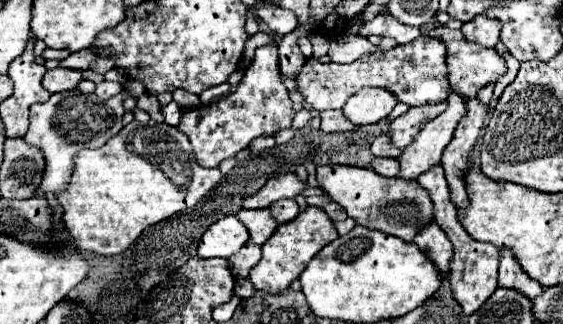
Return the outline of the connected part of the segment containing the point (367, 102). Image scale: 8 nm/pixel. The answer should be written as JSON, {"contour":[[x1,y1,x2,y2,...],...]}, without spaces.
{"contour":[[362,88,344,104,342,112,354,126,364,126,388,118,396,104,398,100,388,90]]}

